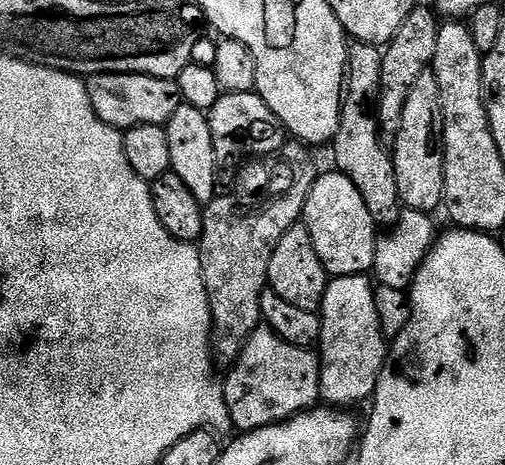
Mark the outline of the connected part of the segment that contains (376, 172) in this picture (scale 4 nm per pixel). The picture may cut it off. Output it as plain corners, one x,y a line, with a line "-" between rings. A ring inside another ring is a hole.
353,41
348,48
348,68
346,85
342,91
340,127
332,137
330,151
332,150
332,158
336,161
335,169
345,174
354,184
354,188
358,188
358,193
362,195
362,200
366,200
366,208
370,208
377,227
391,228
400,218
402,203
398,196
398,180
392,155
380,137
378,107
381,84
381,47

